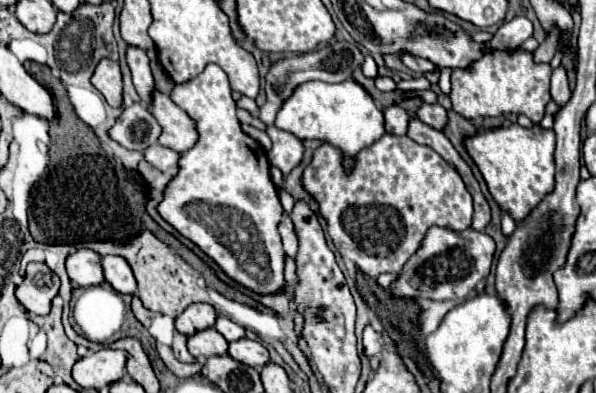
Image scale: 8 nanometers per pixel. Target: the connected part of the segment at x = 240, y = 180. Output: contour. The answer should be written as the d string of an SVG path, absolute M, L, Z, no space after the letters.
M209 64L195 80L191 80L189 84L177 84L171 92L171 100L183 108L185 112L189 112L189 116L193 116L193 120L197 120L197 130L201 132L201 140L187 152L181 156L181 172L169 182L167 186L167 192L165 192L165 198L163 202L159 204L159 214L177 230L181 232L185 238L189 238L191 242L195 242L207 256L211 256L223 270L227 276L231 276L235 282L251 288L253 292L259 292L259 294L275 294L279 292L283 286L285 286L285 280L283 280L283 246L281 246L281 236L277 232L277 224L281 220L281 214L283 214L283 208L279 204L279 196L277 196L277 190L275 190L275 184L269 176L269 162L267 162L267 156L265 156L265 150L251 138L251 136L245 136L245 132L241 130L241 124L237 120L237 108L235 108L235 100L231 98L231 88L229 88L229 80L225 76L225 72L217 66L217 64Z

